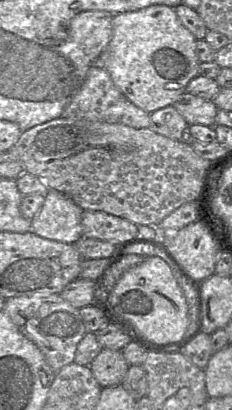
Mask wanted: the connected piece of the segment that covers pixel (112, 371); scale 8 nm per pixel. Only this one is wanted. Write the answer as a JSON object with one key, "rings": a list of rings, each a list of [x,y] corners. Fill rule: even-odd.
{"rings":[[[103,348],[89,367],[103,388],[122,384],[130,365],[121,350]]]}

